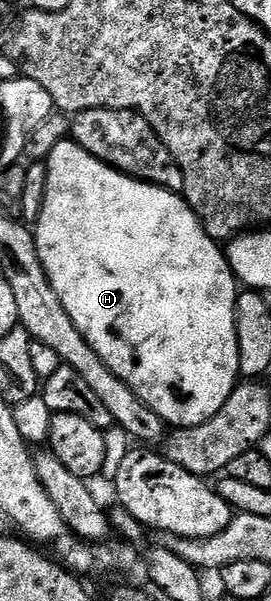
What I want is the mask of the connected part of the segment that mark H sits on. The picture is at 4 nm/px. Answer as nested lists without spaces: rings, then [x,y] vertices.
[[[64,144],[53,148],[53,152],[45,161],[47,163],[45,204],[41,208],[38,222],[34,223],[33,233],[43,270],[49,276],[53,292],[57,292],[61,304],[65,304],[65,312],[69,312],[73,324],[77,324],[81,336],[91,345],[93,352],[97,352],[97,356],[105,360],[109,369],[118,378],[125,380],[125,384],[129,384],[129,388],[133,388],[136,396],[149,408],[153,408],[153,412],[157,412],[157,416],[161,416],[168,427],[205,424],[205,420],[221,412],[221,408],[227,403],[241,378],[235,327],[235,300],[241,290],[235,274],[231,271],[231,265],[227,263],[224,247],[207,235],[205,228],[199,223],[199,217],[191,211],[186,198],[174,190],[164,190],[162,186],[152,186],[150,182],[140,182],[138,178],[131,178],[120,170],[114,170],[89,152],[82,150],[78,144]]]

